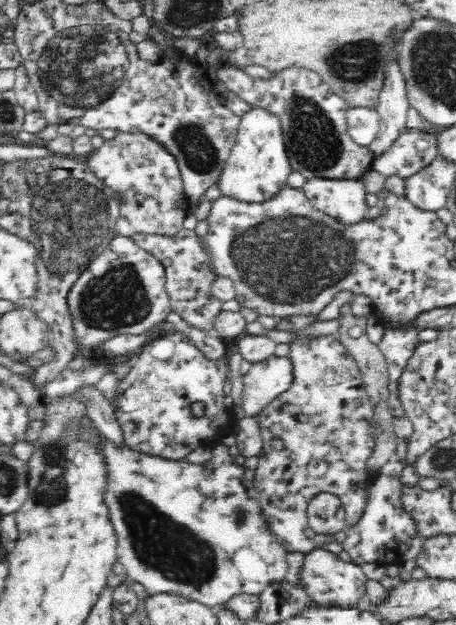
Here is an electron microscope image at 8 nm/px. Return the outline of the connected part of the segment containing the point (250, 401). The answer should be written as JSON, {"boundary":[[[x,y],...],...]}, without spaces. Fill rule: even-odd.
{"boundary":[[[277,354],[253,363],[251,370],[242,379],[245,385],[241,404],[245,417],[255,418],[271,400],[291,386],[293,368],[287,356]]]}

